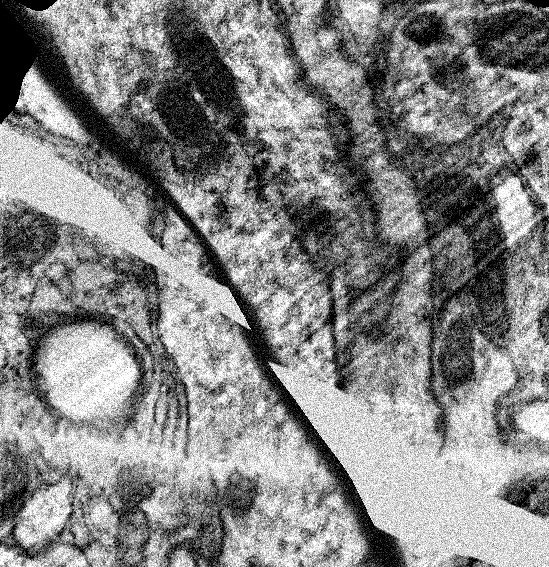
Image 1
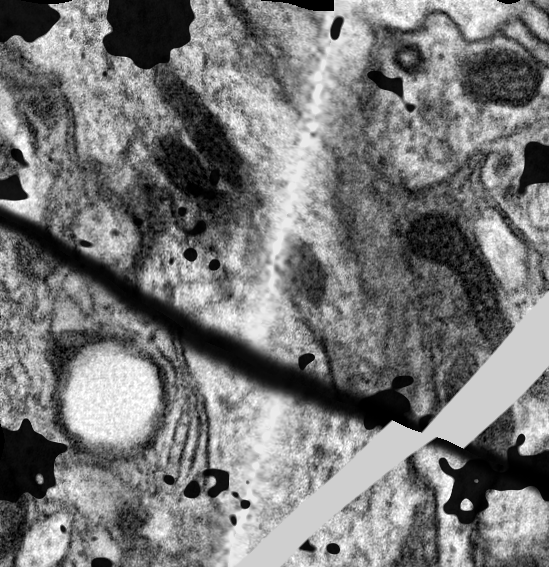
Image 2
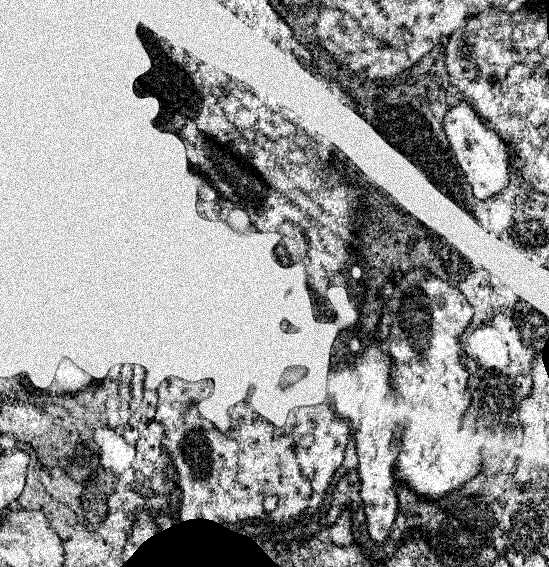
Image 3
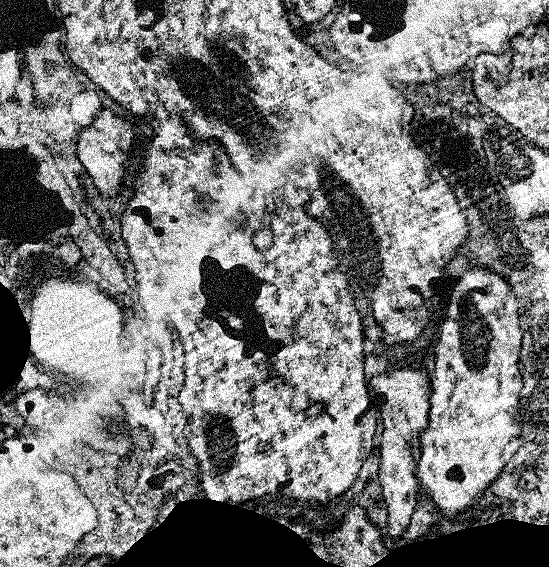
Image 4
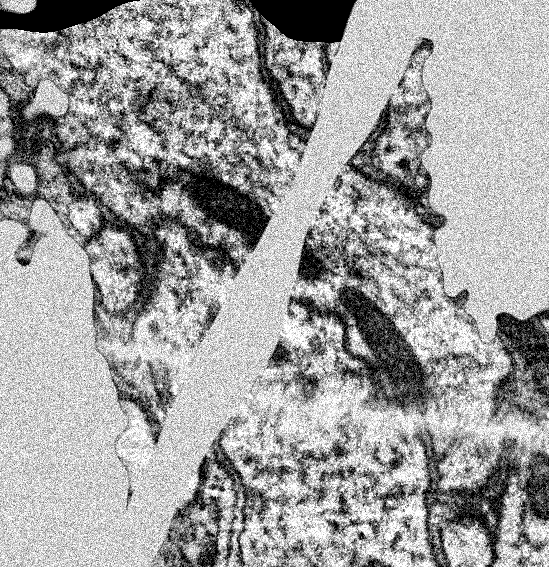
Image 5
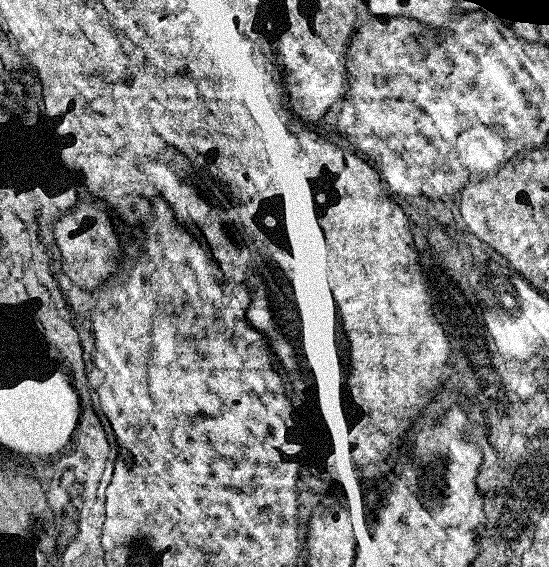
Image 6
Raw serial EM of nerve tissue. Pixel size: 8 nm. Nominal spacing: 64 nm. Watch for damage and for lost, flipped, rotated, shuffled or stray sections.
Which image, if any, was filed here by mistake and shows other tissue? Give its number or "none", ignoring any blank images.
none

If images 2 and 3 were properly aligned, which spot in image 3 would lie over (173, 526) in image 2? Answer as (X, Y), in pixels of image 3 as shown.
(128, 455)

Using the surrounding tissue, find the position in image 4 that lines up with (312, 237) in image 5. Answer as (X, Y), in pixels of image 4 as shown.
(271, 120)

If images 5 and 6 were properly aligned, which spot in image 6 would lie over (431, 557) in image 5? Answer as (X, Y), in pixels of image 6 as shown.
(299, 529)

